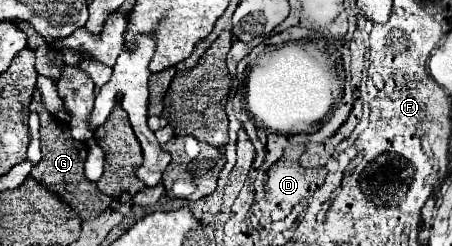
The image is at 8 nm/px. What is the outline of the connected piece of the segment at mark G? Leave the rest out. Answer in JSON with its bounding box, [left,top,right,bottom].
[30,91,112,221]

